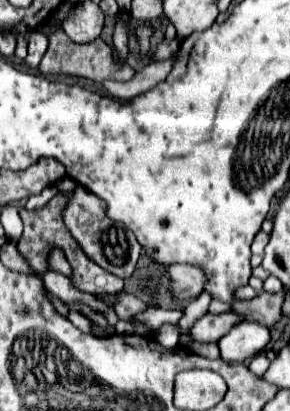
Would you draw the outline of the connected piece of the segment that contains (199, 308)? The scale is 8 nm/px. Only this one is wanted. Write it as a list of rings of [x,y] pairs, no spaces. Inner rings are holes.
[[[202,293],[200,297],[196,297],[194,301],[188,303],[188,307],[184,309],[184,315],[182,315],[182,319],[180,319],[178,323],[180,329],[180,345],[193,341],[188,335],[188,331],[190,327],[194,325],[196,319],[200,319],[202,315],[208,313],[208,305],[210,305],[210,301],[212,301],[212,297],[208,297],[208,293]]]

